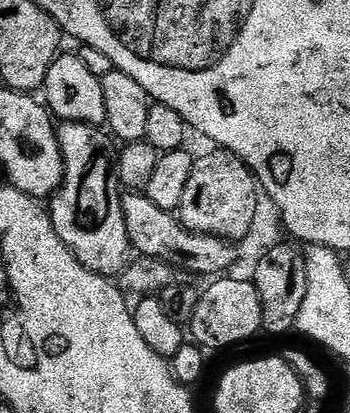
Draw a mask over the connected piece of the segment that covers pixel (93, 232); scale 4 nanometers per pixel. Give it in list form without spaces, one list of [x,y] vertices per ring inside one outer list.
[[[63,122],[57,135],[63,155],[63,184],[49,200],[49,215],[57,238],[89,270],[115,278],[126,268],[133,256],[131,239],[125,230],[123,196],[115,174],[116,149],[102,127],[81,122]]]

